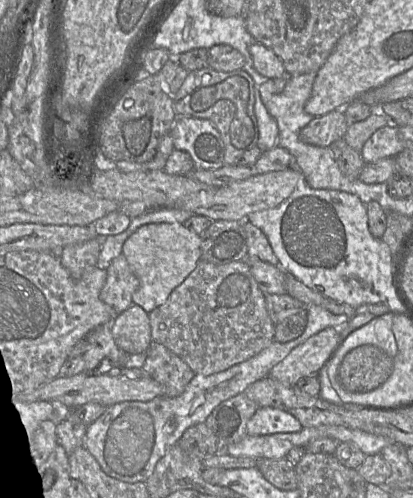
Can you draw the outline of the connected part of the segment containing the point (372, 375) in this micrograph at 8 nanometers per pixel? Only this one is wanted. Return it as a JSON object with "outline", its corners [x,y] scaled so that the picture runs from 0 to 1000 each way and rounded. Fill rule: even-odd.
{"outline":[[[881,691],[867,695],[843,711],[838,711],[828,723],[811,707],[804,707],[792,721],[789,731],[770,749],[775,765],[775,789],[772,795],[799,809],[814,813],[862,813],[872,817],[901,817],[898,811],[877,807],[877,803],[855,803],[869,791],[881,791],[903,785],[925,773],[947,753],[954,737],[954,719],[942,715],[923,699],[901,693]],[[797,777],[806,777],[814,791],[806,785],[797,785]]]}

